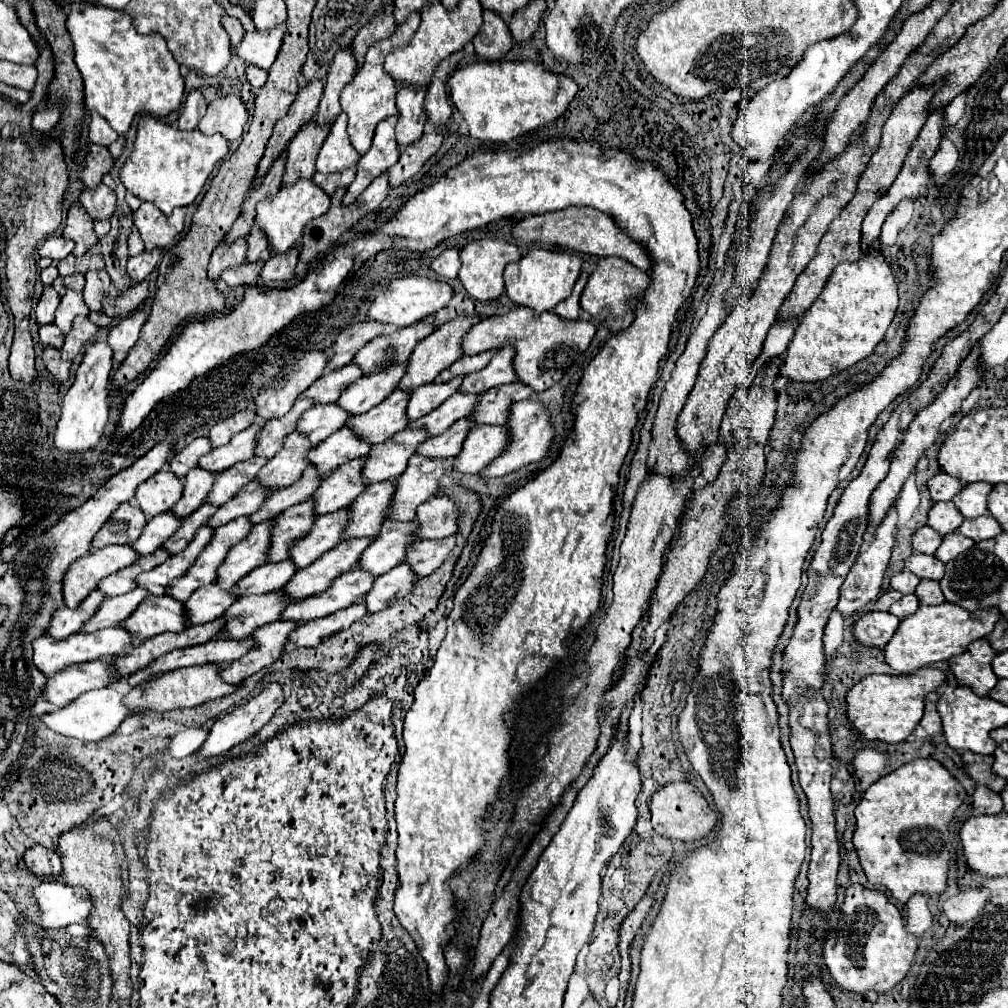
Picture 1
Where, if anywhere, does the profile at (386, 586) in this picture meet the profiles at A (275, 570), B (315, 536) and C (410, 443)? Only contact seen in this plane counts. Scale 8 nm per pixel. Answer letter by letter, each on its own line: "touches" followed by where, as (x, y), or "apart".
A: apart
B: apart
C: apart

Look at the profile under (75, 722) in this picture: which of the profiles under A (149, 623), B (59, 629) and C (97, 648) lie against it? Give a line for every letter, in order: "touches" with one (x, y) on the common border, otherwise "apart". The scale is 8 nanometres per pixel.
A: apart
B: apart
C: apart

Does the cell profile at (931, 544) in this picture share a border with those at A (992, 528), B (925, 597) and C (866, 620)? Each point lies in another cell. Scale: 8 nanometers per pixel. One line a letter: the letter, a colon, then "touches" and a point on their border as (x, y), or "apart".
A: apart
B: apart
C: apart

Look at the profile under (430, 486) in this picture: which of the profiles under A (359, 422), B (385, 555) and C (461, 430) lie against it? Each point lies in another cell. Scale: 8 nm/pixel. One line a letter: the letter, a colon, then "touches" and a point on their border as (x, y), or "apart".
A: apart
B: touches (399, 520)
C: touches (429, 456)

